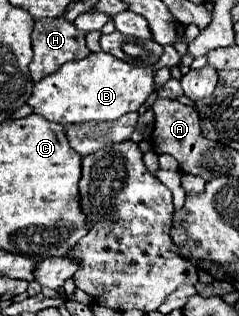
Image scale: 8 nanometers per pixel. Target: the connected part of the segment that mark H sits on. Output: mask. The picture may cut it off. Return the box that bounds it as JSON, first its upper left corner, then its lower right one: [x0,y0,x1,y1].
[30,17,90,83]

